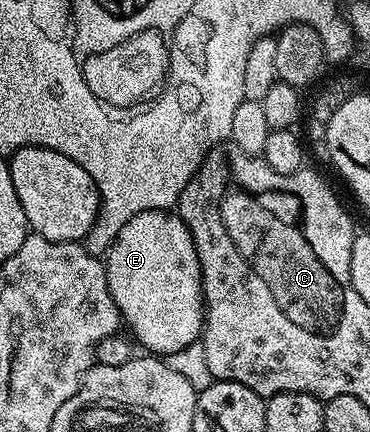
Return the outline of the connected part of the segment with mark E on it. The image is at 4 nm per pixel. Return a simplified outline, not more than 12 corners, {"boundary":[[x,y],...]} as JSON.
{"boundary":[[150,209],[105,254],[130,336],[200,340],[203,276],[178,212]]}

